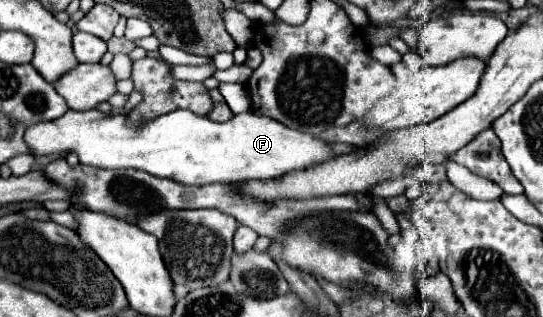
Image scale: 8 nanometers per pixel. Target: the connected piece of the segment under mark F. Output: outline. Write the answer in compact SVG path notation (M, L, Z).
M68 110L58 120L34 124L26 130L24 138L36 156L76 152L82 164L98 168L138 168L180 184L280 178L296 170L324 164L336 156L330 144L318 140L318 136L286 128L284 124L278 124L278 120L254 112L238 114L222 124L212 122L206 116L196 116L190 110L174 110L150 120L150 124L144 124L142 128L128 128L124 122L126 116L120 114Z

